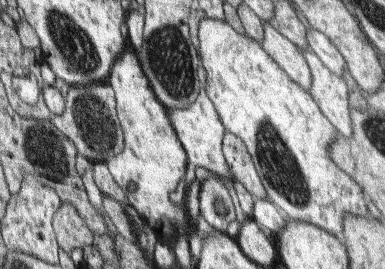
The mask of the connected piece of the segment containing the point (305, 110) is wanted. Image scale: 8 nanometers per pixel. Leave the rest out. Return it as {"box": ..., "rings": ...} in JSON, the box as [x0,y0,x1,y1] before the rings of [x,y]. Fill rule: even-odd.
{"box":[197,18,369,237],"rings":[[[203,18],[199,21],[197,34],[200,65],[205,70],[205,92],[219,112],[219,120],[226,132],[235,134],[245,144],[252,157],[260,182],[269,196],[286,218],[309,222],[318,228],[341,237],[344,213],[369,217],[367,196],[359,184],[340,170],[330,158],[328,146],[334,142],[336,128],[321,112],[317,102],[307,90],[297,85],[283,68],[267,54],[261,45],[249,35],[239,34],[229,23],[219,19]]]}

